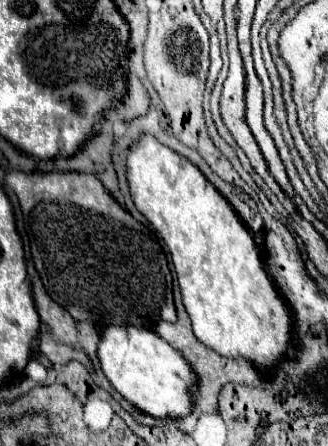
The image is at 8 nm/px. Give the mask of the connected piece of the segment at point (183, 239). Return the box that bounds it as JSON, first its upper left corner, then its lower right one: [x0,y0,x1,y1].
[126,136,292,368]

